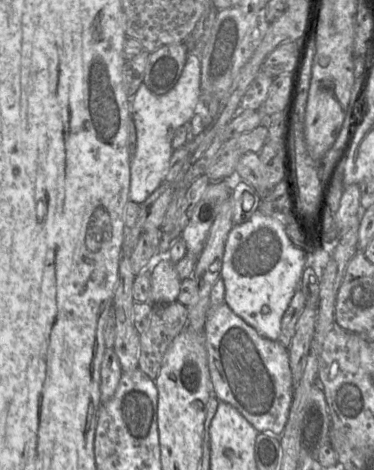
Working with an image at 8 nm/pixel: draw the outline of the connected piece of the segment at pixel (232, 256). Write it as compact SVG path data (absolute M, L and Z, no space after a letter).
M259 209L245 223L229 232L221 278L225 283L225 303L260 335L279 341L282 318L300 288L307 255L289 239L285 225Z

